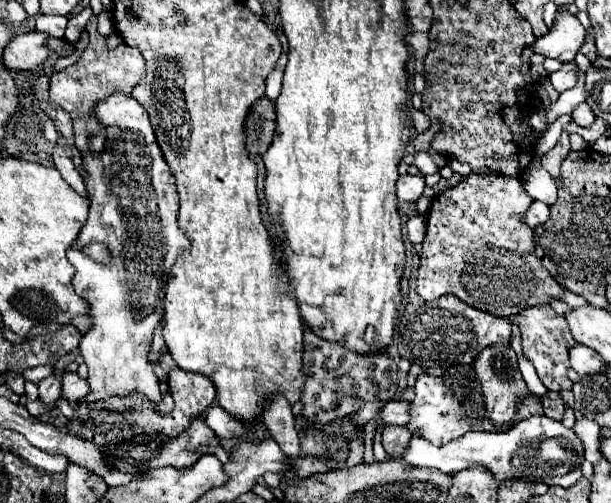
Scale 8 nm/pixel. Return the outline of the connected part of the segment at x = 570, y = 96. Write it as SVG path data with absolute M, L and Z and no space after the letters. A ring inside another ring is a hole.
M580 71L580 75L578 75L578 83L576 83L572 89L568 89L568 91L560 93L558 101L556 101L556 103L552 103L552 105L546 109L548 123L552 123L552 121L554 121L558 115L572 113L572 109L574 109L578 103L582 103L584 99L586 99L586 89L584 89L584 75L582 75L582 71Z

